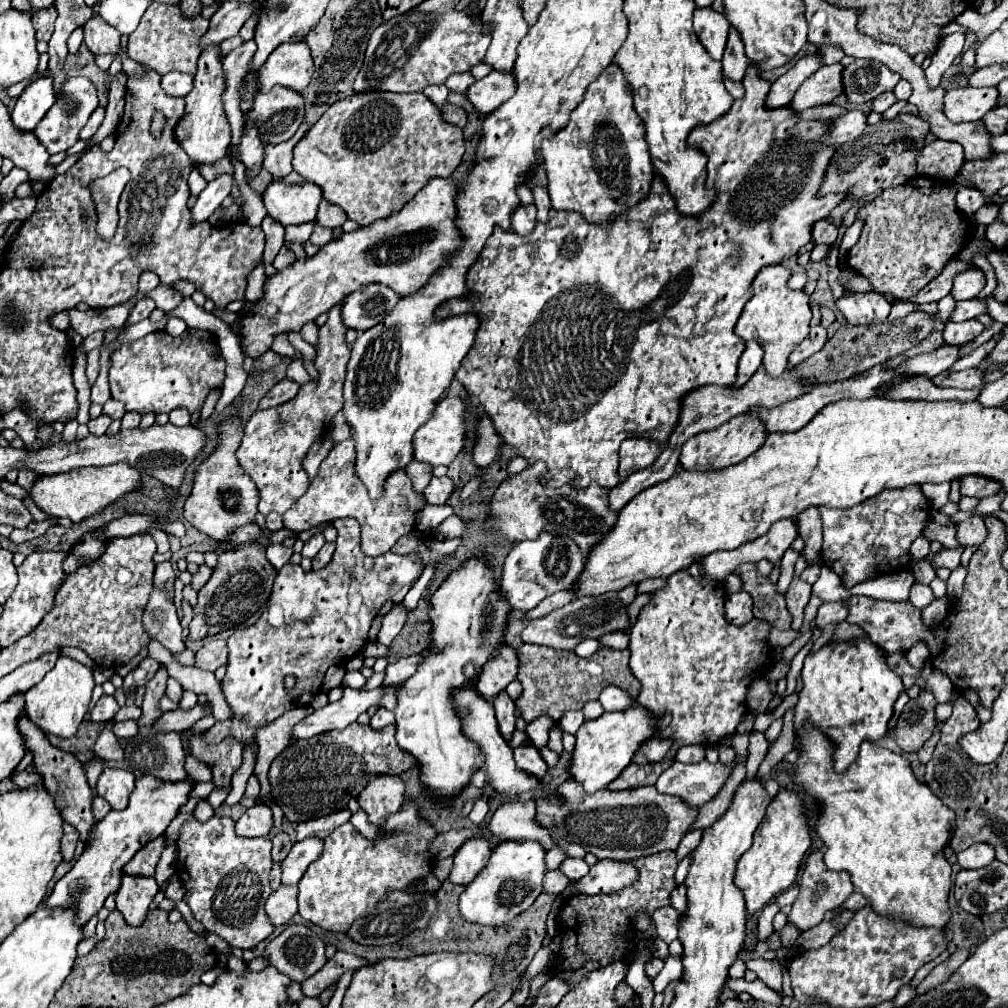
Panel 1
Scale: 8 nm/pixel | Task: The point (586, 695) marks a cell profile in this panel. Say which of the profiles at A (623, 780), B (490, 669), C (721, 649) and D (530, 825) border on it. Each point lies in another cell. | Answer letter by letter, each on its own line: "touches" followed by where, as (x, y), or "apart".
A: apart
B: touches (517, 663)
C: touches (633, 674)
D: apart

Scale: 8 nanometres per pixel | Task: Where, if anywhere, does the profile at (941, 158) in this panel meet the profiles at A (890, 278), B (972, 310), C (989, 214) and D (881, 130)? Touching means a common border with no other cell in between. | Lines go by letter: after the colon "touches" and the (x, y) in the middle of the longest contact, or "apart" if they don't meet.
A: touches (934, 177)
B: apart
C: apart
D: touches (917, 159)

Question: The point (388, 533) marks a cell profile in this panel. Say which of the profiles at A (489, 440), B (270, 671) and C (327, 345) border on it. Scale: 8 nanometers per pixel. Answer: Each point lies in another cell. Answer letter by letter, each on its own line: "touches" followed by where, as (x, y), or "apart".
A: apart
B: touches (359, 537)
C: touches (298, 499)

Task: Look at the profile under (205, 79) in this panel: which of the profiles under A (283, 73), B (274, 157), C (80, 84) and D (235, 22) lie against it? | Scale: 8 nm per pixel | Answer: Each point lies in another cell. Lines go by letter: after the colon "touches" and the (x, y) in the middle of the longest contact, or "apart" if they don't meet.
A: apart
B: apart
C: apart
D: touches (208, 46)

